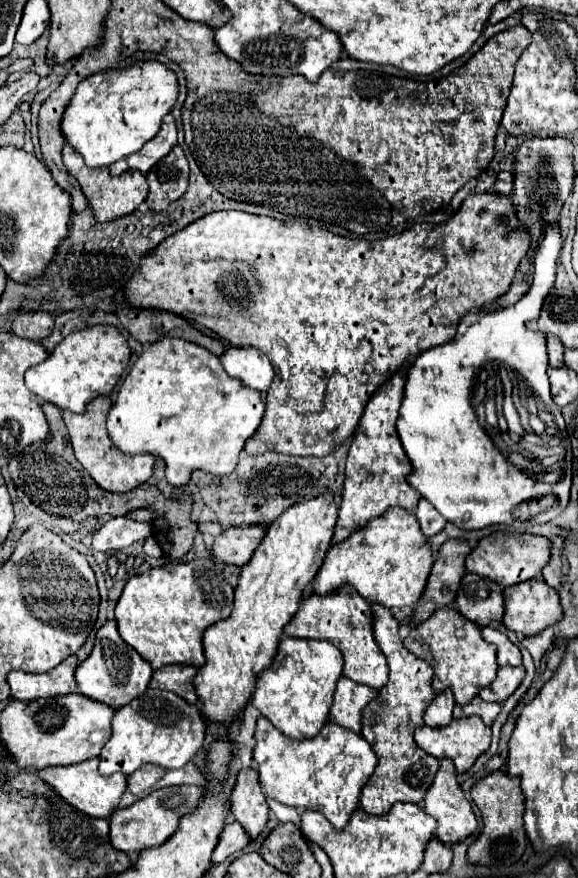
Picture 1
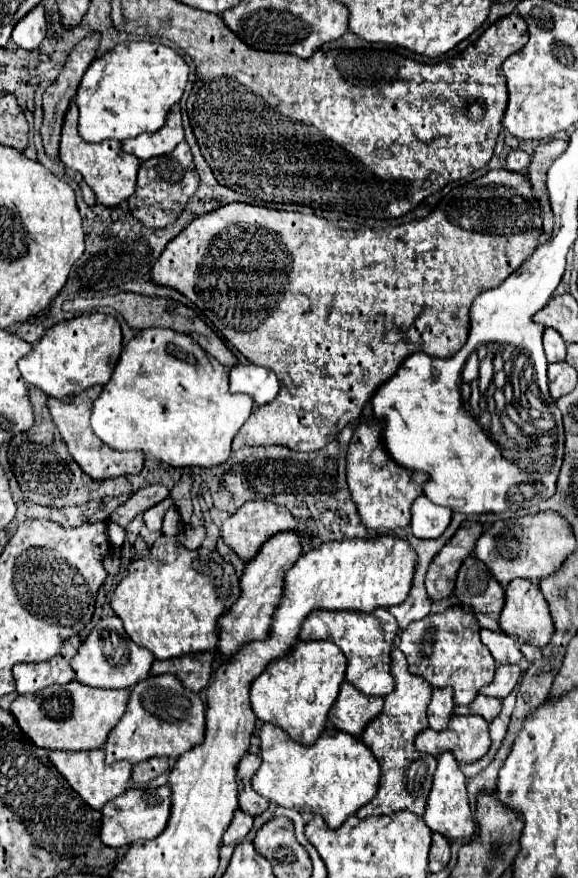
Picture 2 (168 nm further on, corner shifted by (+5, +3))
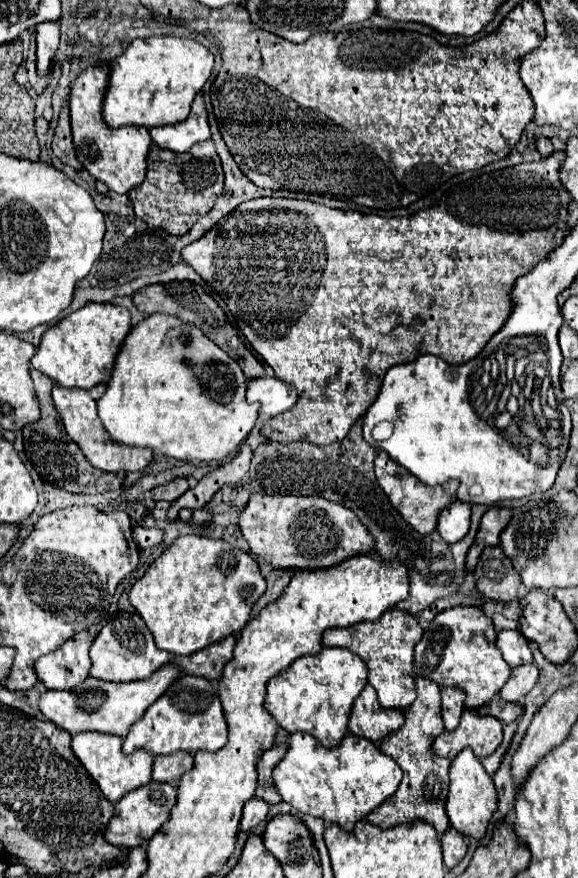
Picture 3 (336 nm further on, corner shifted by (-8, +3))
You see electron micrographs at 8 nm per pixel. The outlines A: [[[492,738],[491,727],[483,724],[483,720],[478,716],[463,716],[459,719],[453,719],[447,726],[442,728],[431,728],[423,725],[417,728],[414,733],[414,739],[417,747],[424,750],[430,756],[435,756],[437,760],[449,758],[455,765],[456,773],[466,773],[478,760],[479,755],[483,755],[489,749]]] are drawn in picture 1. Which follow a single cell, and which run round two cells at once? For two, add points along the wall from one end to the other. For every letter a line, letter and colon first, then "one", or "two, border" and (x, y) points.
A: one

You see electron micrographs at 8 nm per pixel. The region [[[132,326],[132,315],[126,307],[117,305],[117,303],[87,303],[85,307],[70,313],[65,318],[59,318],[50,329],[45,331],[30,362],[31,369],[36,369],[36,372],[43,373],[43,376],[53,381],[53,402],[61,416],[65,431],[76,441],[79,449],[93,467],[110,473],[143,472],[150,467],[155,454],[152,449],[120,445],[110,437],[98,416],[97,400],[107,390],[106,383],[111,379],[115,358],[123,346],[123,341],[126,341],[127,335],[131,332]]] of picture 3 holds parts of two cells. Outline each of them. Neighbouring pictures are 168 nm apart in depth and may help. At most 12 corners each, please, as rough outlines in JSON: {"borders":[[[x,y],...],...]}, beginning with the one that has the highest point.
{"borders":[[[87,303],[45,331],[30,368],[63,388],[111,379],[132,315]],[[54,384],[65,431],[93,467],[143,472],[152,449],[120,445],[99,419],[107,384]]]}

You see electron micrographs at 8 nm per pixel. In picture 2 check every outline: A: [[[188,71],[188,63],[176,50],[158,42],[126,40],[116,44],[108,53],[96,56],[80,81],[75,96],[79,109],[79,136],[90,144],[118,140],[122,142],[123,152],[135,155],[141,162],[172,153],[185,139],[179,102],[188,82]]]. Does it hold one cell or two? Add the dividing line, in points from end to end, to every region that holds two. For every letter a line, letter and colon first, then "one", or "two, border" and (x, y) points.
A: two, border (178, 103), (169, 109), (160, 128), (152, 132), (140, 132), (122, 142)

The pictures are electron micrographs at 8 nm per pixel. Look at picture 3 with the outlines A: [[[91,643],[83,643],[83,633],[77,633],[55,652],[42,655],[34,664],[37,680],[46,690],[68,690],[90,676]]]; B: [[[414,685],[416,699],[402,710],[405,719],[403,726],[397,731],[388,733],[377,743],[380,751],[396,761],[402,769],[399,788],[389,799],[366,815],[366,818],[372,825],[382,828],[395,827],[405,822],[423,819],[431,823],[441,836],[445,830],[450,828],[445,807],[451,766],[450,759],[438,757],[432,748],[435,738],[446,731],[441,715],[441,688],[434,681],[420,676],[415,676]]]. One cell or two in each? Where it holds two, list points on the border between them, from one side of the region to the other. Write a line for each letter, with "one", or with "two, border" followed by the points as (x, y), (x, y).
A: one
B: one

